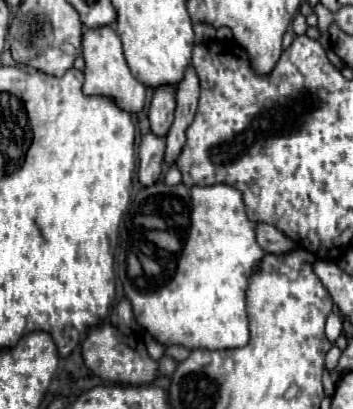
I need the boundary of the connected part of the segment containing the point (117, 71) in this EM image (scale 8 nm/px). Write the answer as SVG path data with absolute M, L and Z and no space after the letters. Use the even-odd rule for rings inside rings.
M111 26L101 28L87 28L83 32L83 58L85 58L85 84L83 94L85 96L107 96L121 106L121 110L129 114L139 114L145 106L145 86L137 82L125 62L121 38Z

